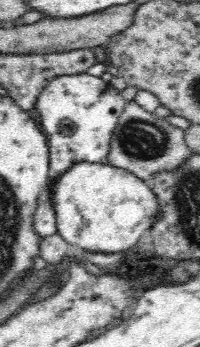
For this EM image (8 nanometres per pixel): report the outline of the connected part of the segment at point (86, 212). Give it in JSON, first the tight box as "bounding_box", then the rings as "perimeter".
{"bounding_box":[52,162,159,252],"perimeter":[[[76,162],[63,172],[52,185],[52,207],[58,233],[78,252],[131,251],[159,215],[150,182],[102,162]]]}

